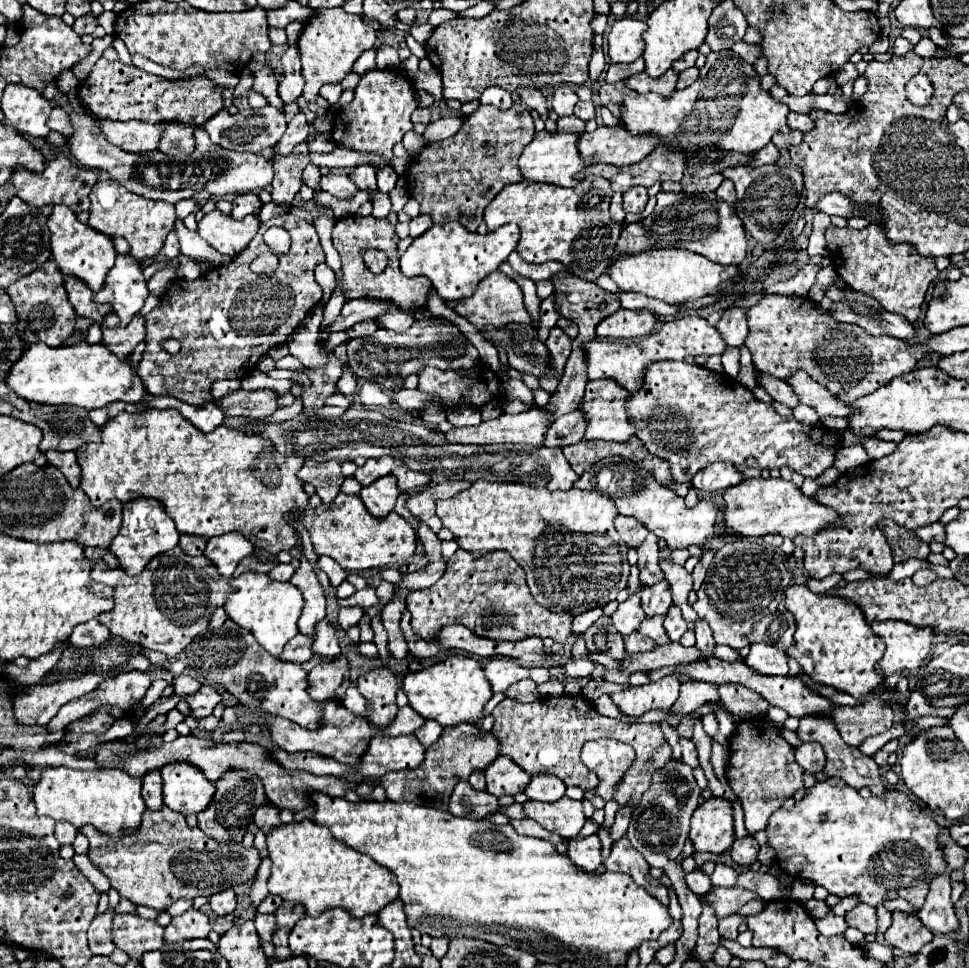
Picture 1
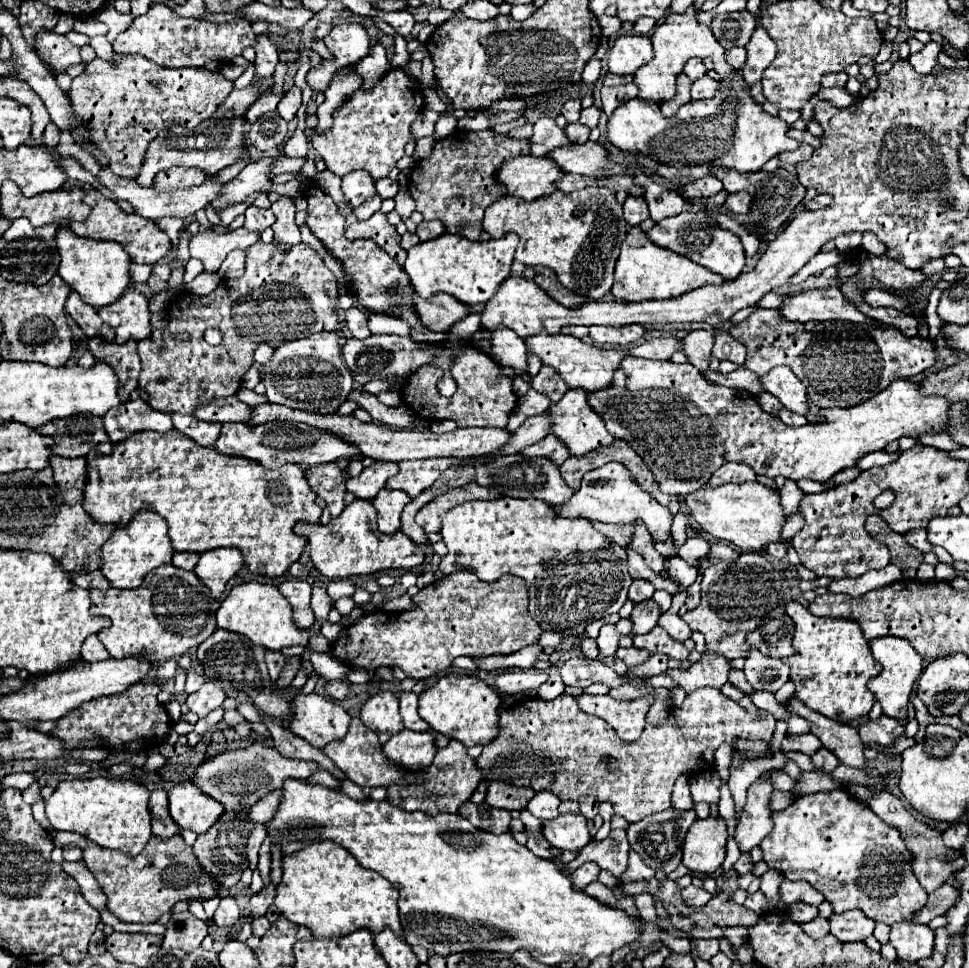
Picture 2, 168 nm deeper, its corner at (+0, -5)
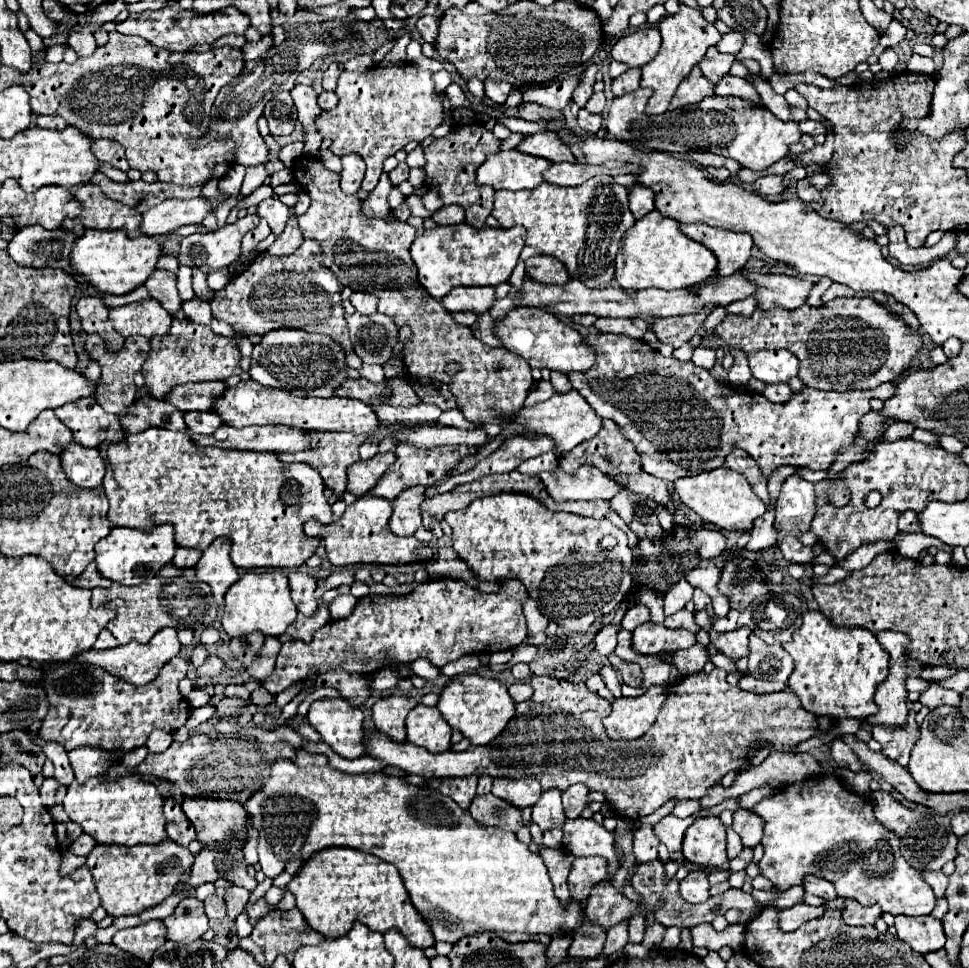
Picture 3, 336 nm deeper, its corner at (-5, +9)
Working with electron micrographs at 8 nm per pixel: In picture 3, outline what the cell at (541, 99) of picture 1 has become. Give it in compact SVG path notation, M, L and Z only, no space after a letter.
M484 80L484 90L486 90L486 96L496 104L504 104L512 92L520 92L520 88L508 82L492 82L492 80Z

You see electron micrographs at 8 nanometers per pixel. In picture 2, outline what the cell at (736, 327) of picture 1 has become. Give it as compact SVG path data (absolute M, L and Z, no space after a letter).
M717 332L711 354L719 360L729 360L739 366L743 366L743 362L745 362L745 346L739 344L737 340L733 340L727 332Z

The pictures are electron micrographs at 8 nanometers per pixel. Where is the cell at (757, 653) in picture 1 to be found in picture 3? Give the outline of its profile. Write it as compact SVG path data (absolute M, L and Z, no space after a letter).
M756 634L750 636L750 656L748 656L748 670L754 678L758 680L768 680L768 682L784 682L792 674L794 662L788 656L788 652L776 644L770 646L762 642Z

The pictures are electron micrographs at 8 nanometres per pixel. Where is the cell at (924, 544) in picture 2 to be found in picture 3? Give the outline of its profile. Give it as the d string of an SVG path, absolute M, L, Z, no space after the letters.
M904 512L898 520L898 528L900 528L900 532L920 532L918 514L916 512Z

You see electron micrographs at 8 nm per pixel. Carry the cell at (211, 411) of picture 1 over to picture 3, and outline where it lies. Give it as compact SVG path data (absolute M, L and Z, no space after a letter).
M186 412L186 426L196 434L212 434L222 424L222 418L216 412Z

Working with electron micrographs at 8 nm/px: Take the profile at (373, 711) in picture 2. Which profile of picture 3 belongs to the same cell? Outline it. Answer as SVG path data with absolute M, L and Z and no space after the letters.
M384 696L372 706L374 726L392 740L406 740L404 720L418 702L410 696Z

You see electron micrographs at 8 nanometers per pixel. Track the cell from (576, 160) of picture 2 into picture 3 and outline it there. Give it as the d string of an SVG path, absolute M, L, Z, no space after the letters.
M556 132L532 134L518 146L518 150L532 156L544 156L552 162L578 162L568 144Z

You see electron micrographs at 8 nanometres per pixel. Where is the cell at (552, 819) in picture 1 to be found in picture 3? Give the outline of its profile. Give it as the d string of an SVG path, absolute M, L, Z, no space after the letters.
M574 818L564 822L564 840L568 852L574 856L604 856L608 860L608 880L618 868L618 858L614 850L614 836L594 818Z

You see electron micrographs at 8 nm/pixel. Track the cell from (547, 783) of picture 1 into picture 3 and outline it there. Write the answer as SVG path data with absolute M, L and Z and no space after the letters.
M550 788L550 790L542 792L540 800L534 804L532 820L542 830L562 828L566 816L564 816L564 808L562 808L562 792L558 788Z

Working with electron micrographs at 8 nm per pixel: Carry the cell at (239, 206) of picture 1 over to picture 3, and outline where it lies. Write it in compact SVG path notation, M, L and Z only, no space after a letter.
M268 198L258 204L258 216L270 224L274 234L280 234L290 216L290 208L286 204L282 204L278 198Z

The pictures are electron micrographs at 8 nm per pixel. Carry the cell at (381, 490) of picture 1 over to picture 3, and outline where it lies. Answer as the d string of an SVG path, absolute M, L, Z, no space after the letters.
M412 486L406 488L404 492L400 492L400 496L396 496L396 500L392 500L392 518L390 518L390 528L394 534L398 536L410 536L414 534L420 524L420 504L424 500L424 490L420 486Z

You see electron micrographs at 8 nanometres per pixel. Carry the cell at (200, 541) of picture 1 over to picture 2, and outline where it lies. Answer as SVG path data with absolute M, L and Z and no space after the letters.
M175 552L173 554L173 566L183 568L183 570L193 570L197 560L199 560L199 554L191 554L191 552Z

